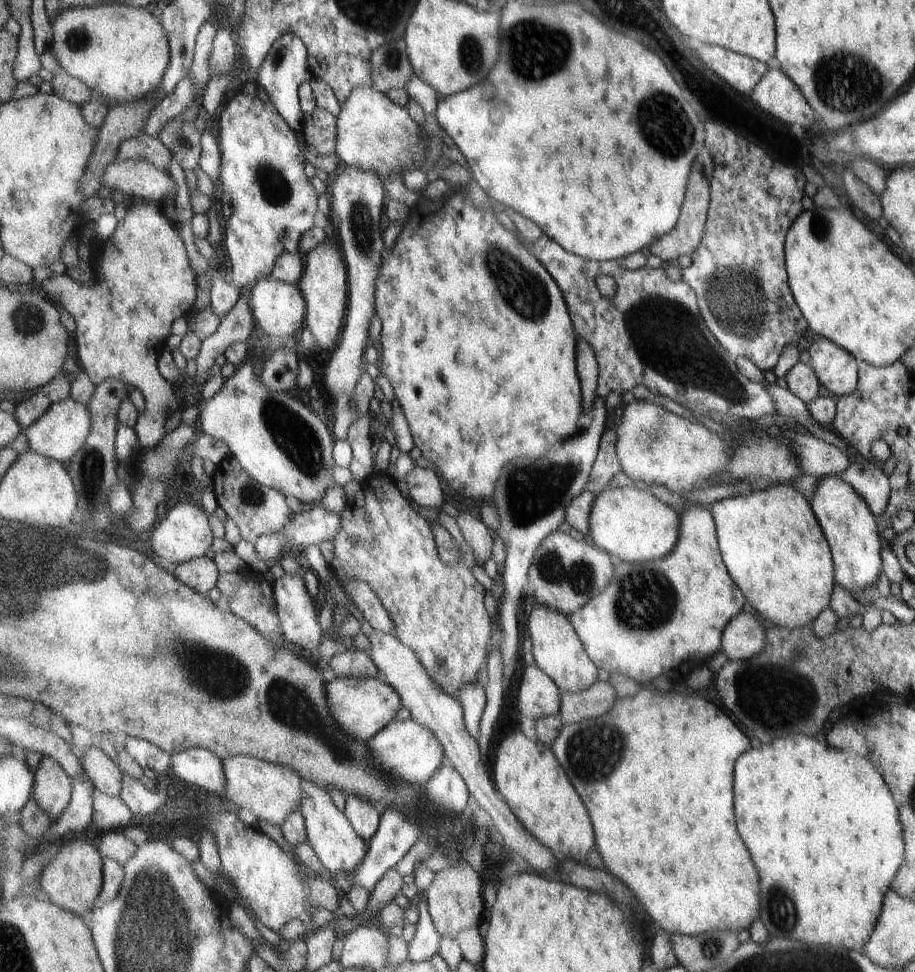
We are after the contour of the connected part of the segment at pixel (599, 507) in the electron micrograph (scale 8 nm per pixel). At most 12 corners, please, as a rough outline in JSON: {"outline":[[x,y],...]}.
{"outline":[[608,488],[591,519],[598,547],[627,562],[670,556],[680,514],[651,488]]}

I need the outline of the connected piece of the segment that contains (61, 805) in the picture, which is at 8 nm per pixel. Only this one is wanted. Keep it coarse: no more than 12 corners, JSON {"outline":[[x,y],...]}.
{"outline":[[50,756],[33,799],[56,822],[73,802],[73,778]]}

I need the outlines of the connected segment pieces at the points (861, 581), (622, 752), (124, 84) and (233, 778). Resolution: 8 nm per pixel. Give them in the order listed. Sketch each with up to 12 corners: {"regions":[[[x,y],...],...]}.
{"regions":[[[820,479],[811,508],[835,583],[856,597],[883,570],[884,540],[862,498]],[[644,686],[552,748],[664,932],[758,918],[751,747]],[[148,7],[64,9],[62,71],[113,103],[163,90],[173,62]],[[249,755],[223,760],[227,799],[281,828],[301,775]]]}

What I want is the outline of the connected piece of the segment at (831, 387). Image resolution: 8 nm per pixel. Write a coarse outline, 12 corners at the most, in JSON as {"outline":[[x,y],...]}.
{"outline":[[821,337],[812,340],[810,366],[839,397],[856,390],[857,361]]}

